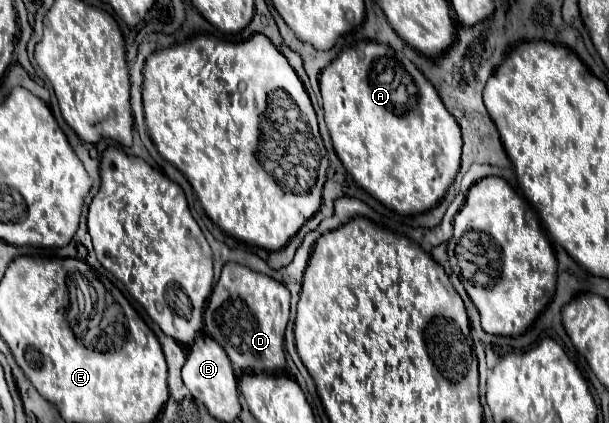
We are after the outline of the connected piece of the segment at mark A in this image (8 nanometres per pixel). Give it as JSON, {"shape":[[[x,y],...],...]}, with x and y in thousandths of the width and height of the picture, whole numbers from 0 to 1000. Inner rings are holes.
{"shape":[[[594,97],[585,111],[562,116],[525,173],[525,210],[548,357],[578,423],[601,456],[657,508],[683,508],[722,480],[755,400],[759,324],[752,291],[726,248],[719,215],[680,149],[663,154],[640,106]]]}

